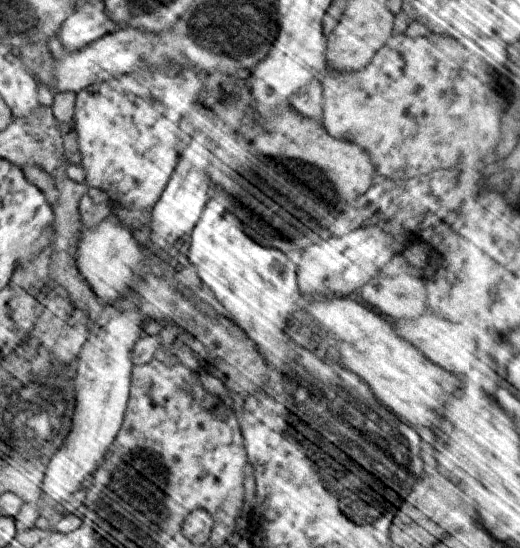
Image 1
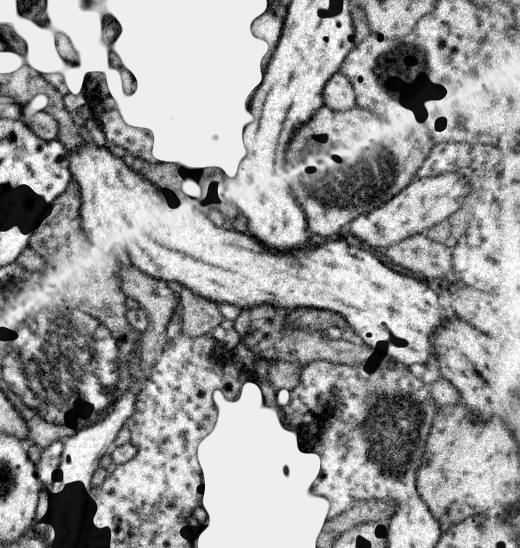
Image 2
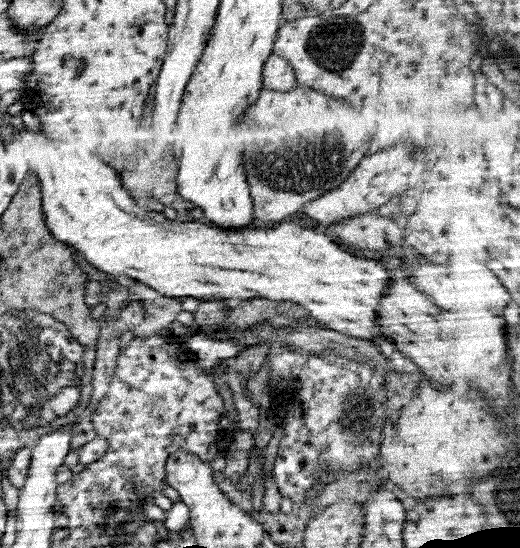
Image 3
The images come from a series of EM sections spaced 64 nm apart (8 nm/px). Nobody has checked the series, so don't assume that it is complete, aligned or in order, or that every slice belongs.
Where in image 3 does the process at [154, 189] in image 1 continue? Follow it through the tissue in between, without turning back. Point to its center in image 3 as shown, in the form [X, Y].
[89, 81]

